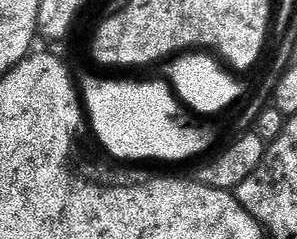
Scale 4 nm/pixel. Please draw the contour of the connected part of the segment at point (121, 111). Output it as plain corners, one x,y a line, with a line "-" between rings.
88,78
84,82
84,86
82,82
82,105
86,111
87,121
92,121
92,130
96,133
97,140
104,145
105,152
103,151
103,153
107,155
109,159
115,160
120,164
134,160
142,160
153,164
164,164
160,162
188,162
191,158
198,157
199,154
205,153
204,155
207,155
209,153
207,150
212,146
211,128
203,126
203,121
197,120
191,113
189,113
185,105
173,93
173,89
169,86
168,82
164,80
161,80
161,82
123,82
120,78
108,78
103,82
100,78

